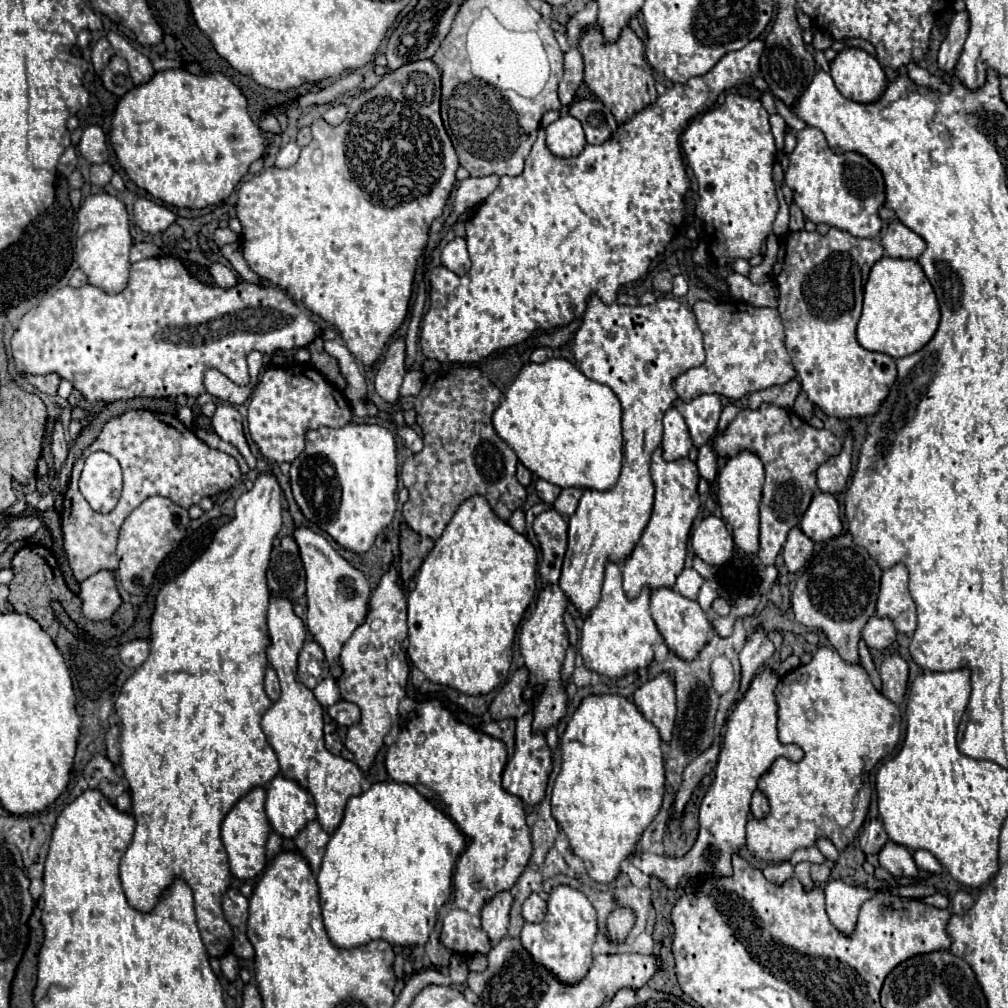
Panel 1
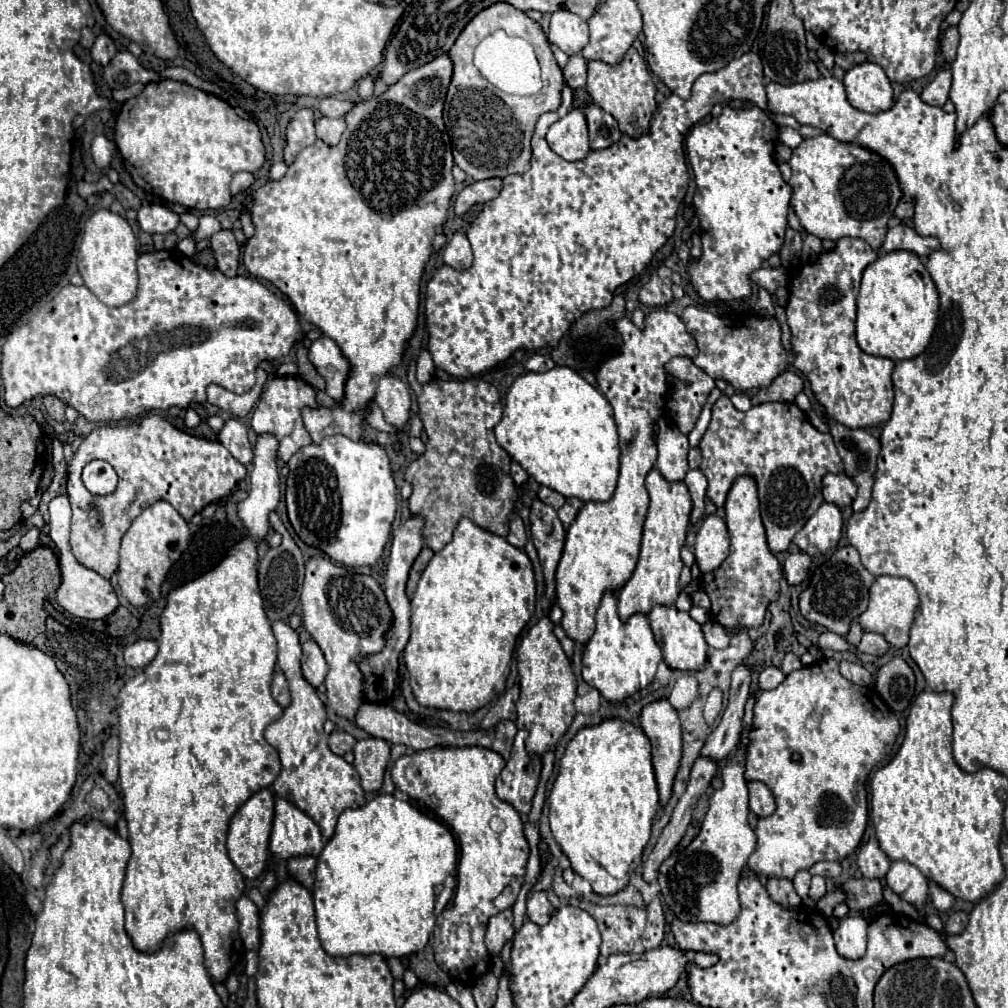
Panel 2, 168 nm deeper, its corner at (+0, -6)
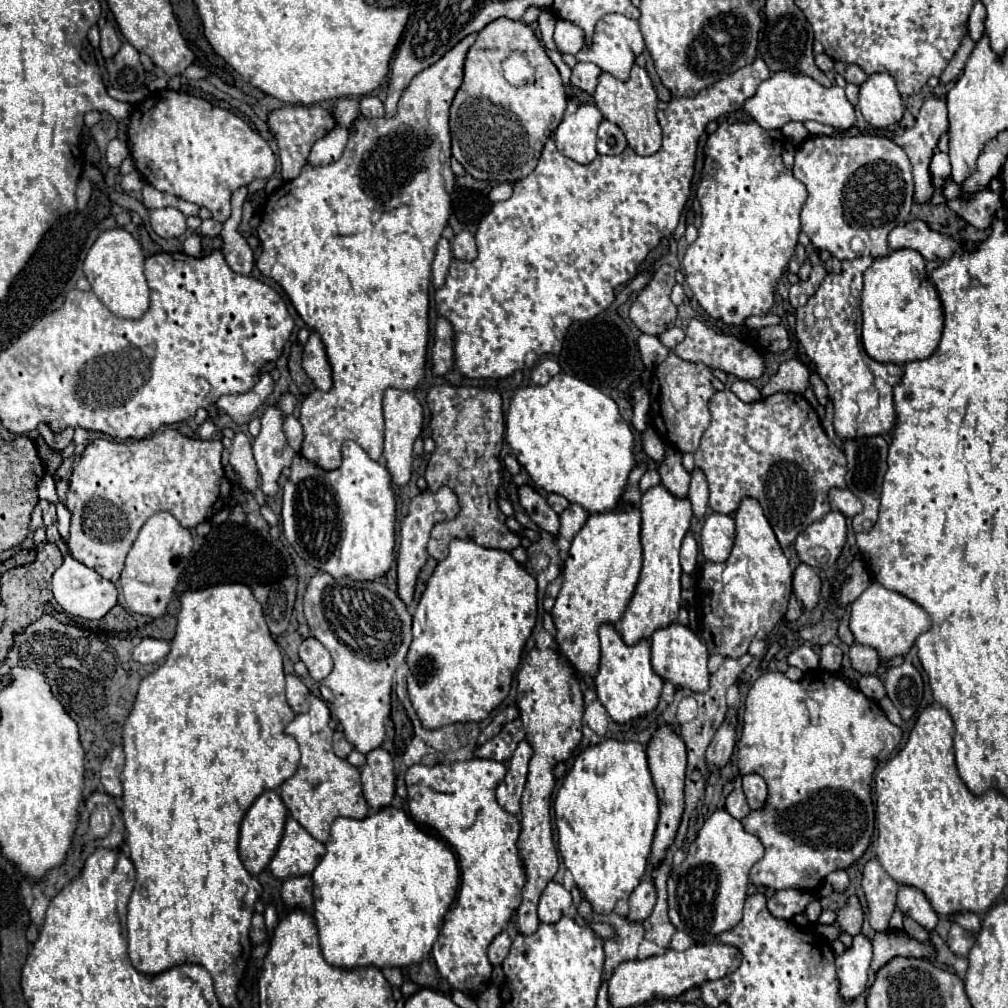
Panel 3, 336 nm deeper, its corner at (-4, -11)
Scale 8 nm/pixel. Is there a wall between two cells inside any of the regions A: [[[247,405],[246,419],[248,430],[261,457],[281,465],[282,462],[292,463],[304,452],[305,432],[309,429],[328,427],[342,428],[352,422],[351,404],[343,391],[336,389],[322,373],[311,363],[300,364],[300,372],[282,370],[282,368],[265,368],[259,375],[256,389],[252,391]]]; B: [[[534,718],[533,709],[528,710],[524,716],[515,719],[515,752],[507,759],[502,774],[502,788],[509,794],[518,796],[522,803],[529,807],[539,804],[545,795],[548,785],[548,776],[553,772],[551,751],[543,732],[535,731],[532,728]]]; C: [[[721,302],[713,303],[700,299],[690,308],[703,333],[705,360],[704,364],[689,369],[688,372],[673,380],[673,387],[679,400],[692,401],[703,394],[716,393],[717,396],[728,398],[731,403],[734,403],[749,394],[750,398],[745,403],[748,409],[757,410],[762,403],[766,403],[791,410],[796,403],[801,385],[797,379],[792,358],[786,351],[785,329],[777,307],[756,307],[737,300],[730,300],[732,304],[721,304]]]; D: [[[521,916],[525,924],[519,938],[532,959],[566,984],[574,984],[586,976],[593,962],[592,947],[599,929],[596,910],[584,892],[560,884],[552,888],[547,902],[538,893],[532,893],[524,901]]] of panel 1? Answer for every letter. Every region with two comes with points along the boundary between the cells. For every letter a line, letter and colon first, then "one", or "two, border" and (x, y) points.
A: one
B: one
C: two, border (796, 379), (765, 387), (754, 391), (750, 395)
D: two, border (547, 902), (546, 911), (537, 923), (525, 923)

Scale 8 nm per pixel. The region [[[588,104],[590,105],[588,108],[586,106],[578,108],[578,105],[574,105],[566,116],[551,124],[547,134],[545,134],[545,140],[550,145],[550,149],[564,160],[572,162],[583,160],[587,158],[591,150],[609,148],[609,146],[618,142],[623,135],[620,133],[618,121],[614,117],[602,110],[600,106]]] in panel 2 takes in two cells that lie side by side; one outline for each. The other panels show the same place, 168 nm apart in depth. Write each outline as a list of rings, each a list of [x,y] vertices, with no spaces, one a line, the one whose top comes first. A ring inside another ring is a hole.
[[[588,103],[588,108],[584,106],[583,112],[587,121],[589,130],[589,141],[591,150],[602,150],[603,148],[609,148],[615,142],[618,142],[623,134],[620,133],[618,121],[614,119],[608,112],[602,110],[600,106]]]
[[[574,105],[572,110],[554,122],[545,134],[550,149],[558,156],[576,162],[587,158],[591,152],[589,130],[582,106]]]

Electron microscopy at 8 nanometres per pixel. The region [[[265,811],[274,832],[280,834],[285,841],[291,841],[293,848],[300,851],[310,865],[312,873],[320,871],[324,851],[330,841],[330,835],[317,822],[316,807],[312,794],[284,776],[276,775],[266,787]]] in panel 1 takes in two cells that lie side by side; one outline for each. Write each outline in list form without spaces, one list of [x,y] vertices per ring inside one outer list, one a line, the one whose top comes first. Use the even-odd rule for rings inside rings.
[[[276,775],[266,787],[265,811],[274,832],[292,841],[312,820],[317,820],[312,794],[284,776]]]
[[[312,820],[300,830],[291,841],[293,848],[300,851],[310,865],[312,873],[317,875],[320,871],[324,851],[330,841],[330,835],[325,832],[317,820]]]

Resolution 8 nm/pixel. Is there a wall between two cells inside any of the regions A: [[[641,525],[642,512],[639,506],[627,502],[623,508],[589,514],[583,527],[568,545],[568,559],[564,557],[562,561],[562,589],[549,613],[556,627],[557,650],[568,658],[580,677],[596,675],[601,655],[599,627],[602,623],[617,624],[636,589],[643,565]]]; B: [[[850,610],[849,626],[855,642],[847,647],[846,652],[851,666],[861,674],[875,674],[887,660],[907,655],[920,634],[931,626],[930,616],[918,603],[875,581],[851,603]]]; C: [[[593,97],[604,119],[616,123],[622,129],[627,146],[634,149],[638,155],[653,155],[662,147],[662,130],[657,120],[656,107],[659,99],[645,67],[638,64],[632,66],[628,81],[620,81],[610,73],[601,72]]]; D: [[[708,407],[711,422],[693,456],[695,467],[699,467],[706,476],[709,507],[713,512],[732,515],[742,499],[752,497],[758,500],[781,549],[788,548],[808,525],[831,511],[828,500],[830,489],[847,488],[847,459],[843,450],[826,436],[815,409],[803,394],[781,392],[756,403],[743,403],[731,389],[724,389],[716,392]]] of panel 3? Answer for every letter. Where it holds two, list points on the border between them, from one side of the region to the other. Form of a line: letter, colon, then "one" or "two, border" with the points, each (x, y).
A: one
B: two, border (854, 642), (872, 646), (878, 652), (879, 659), (882, 662)
C: one
D: one

